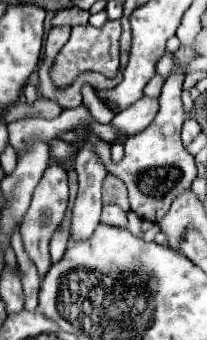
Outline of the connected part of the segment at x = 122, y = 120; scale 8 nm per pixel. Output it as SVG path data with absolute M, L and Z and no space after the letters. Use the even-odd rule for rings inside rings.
M141 98L139 102L135 102L135 106L131 106L131 110L125 110L125 114L115 114L111 126L125 136L135 136L139 134L139 130L153 122L157 110L159 110L157 100Z

